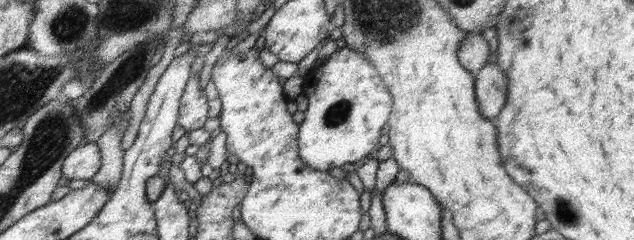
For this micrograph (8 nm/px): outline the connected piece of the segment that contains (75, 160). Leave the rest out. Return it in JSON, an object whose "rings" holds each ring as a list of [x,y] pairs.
{"rings":[[[83,143],[65,160],[64,174],[67,179],[91,179],[100,171],[103,157],[96,143]]]}

